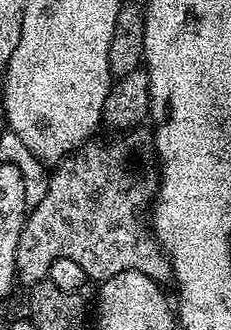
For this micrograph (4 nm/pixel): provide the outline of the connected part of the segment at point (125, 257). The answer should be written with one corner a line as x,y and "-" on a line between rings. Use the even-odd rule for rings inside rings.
139,127
123,132
121,135
114,135
111,141
98,141
91,139
85,145
75,149
69,157
57,162
49,174
50,182
44,197
40,203
31,208
26,214
26,222
20,231
20,243
16,247
16,271
18,272
16,281
19,286
30,287
35,284
36,279
41,278
49,270
51,263
56,259
72,259
86,273
91,282
101,283
112,279
112,275
120,275
120,271
140,271
140,275
148,275
148,279
159,283
166,283
171,280
172,270
170,268
170,258
162,250
157,239
148,224
148,214
153,206
155,197
158,196
158,182
160,180
160,166
158,164
158,153
154,150
154,138
149,132
145,133
145,128

